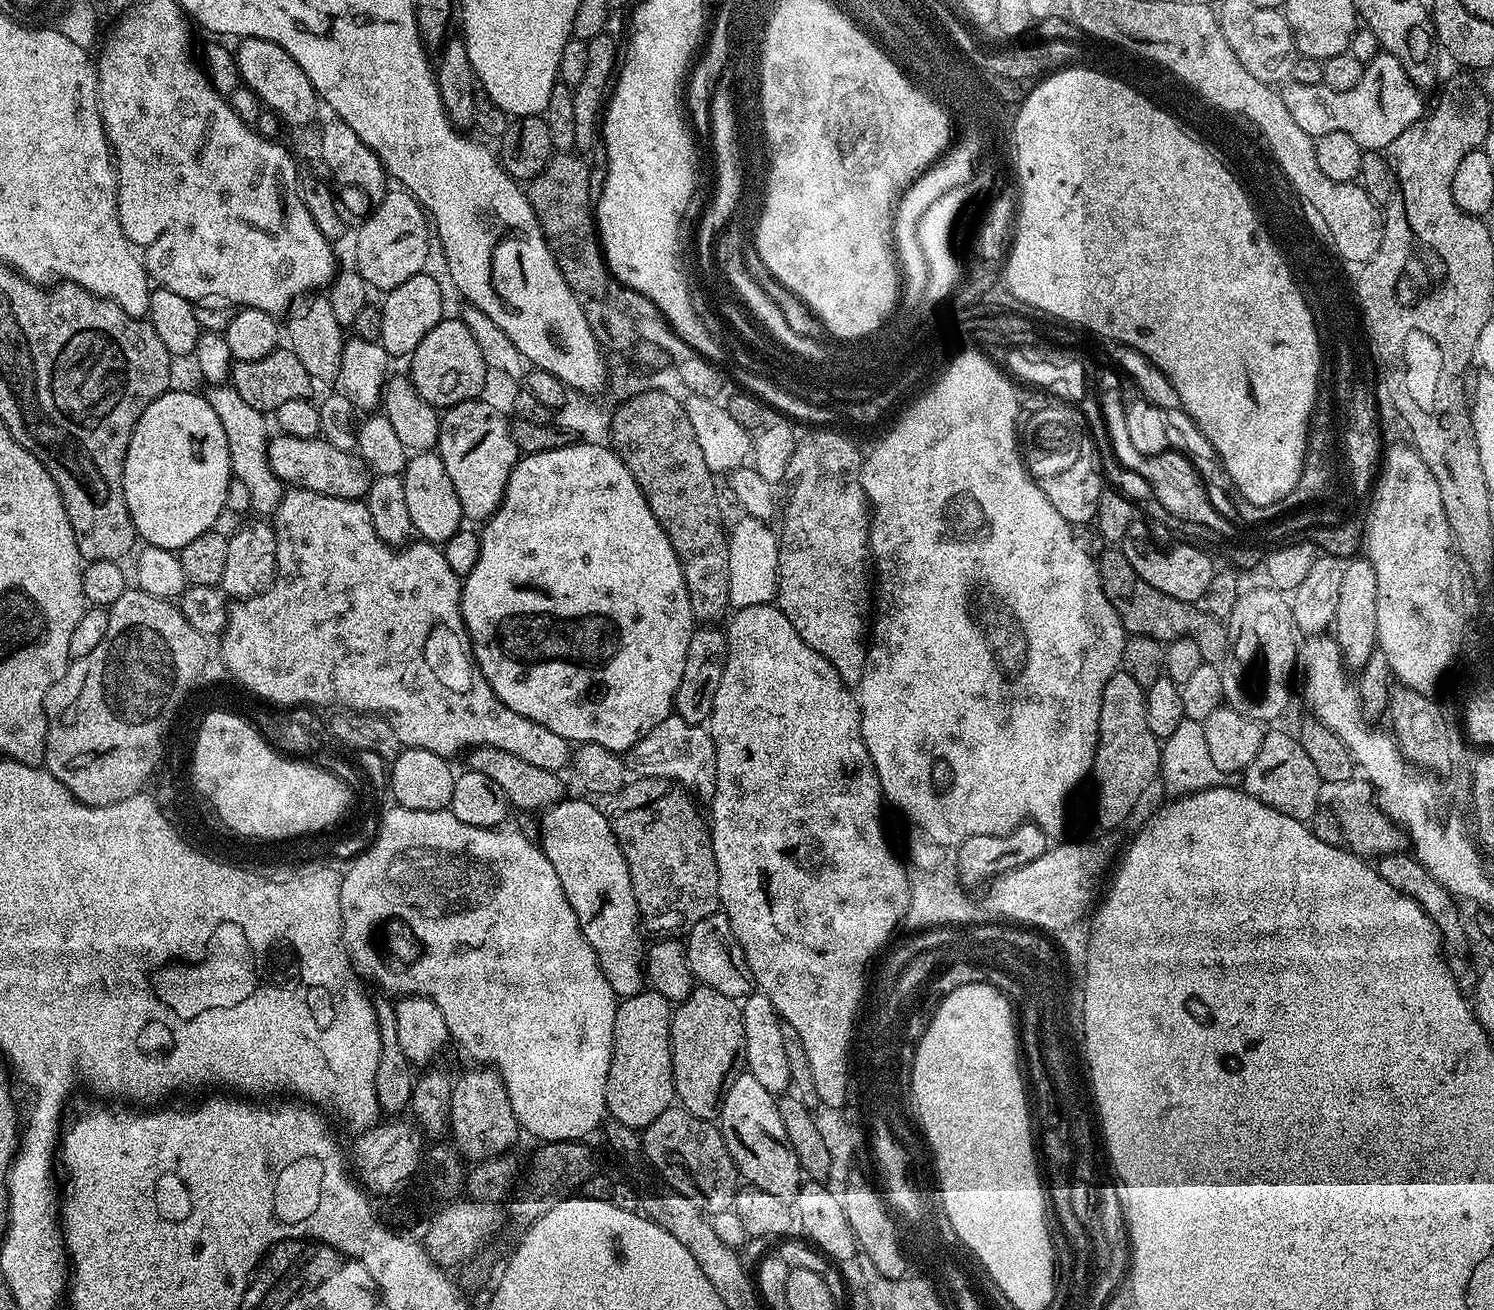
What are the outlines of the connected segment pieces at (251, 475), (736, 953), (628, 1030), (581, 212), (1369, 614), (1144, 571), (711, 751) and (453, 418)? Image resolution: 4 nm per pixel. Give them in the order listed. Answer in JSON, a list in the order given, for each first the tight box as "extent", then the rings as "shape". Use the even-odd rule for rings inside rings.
[{"extent":[203,384,284,516],"shape":[[[230,384],[207,385],[203,391],[203,396],[210,402],[214,412],[218,414],[219,422],[222,423],[222,430],[226,431],[232,475],[249,488],[252,512],[258,516],[273,515],[276,509],[280,507],[284,485],[270,467],[268,454],[270,439],[268,424],[270,428],[270,422],[267,415],[254,409],[254,406],[247,405]]]},{"extent":[686,910,753,1002],"shape":[[[718,910],[714,914],[710,914],[710,918],[702,918],[702,922],[698,922],[698,926],[694,926],[686,934],[686,947],[688,950],[688,965],[692,971],[693,977],[703,987],[710,990],[718,990],[718,994],[726,994],[726,998],[737,1002],[743,1001],[744,997],[753,991],[752,975],[748,969],[748,963],[744,957],[744,951],[738,941],[734,930],[730,926],[730,918],[722,910]]]},{"extent":[606,990,673,1130],"shape":[[[645,990],[625,996],[616,1005],[612,1061],[606,1078],[607,1115],[622,1126],[643,1130],[667,1108],[673,1107],[672,1025],[673,1005],[662,994]]]},{"extent":[530,154,610,294],"shape":[[[564,154],[553,155],[542,174],[531,181],[530,199],[540,217],[542,234],[556,255],[556,265],[562,270],[562,278],[566,278],[573,292],[585,294],[602,287],[610,273],[598,239],[592,176],[582,161],[572,160],[568,164],[567,158]]]},{"extent":[1331,558,1378,670],"shape":[[[1353,558],[1344,565],[1342,586],[1338,590],[1338,610],[1334,610],[1331,631],[1334,633],[1336,644],[1340,647],[1345,665],[1354,670],[1360,670],[1366,666],[1370,654],[1378,647],[1376,643],[1378,638],[1378,578],[1374,578],[1374,566],[1366,558]]]},{"extent":[1122,518,1214,604],"shape":[[[1137,518],[1130,530],[1126,530],[1122,541],[1122,551],[1130,566],[1138,570],[1138,578],[1146,578],[1146,582],[1150,582],[1154,590],[1162,590],[1162,594],[1170,594],[1170,598],[1178,598],[1187,604],[1203,601],[1214,573],[1211,558],[1200,549],[1203,547],[1192,542],[1180,542],[1184,544],[1176,544],[1173,548],[1159,548],[1152,541],[1152,532],[1147,526],[1149,527],[1143,519]]]},{"extent":[626,714,717,802],"shape":[[[669,714],[644,735],[626,754],[627,769],[637,777],[666,777],[687,788],[700,802],[710,802],[717,790],[717,750],[711,731]]]},{"extent":[436,398,518,522],"shape":[[[477,398],[456,404],[440,417],[440,437],[436,448],[442,458],[442,466],[446,466],[446,474],[450,474],[450,482],[454,482],[458,502],[469,521],[487,522],[496,513],[504,497],[512,467],[516,465],[518,449],[512,437],[509,417],[504,416],[507,415],[501,409],[490,406],[481,398]]]}]

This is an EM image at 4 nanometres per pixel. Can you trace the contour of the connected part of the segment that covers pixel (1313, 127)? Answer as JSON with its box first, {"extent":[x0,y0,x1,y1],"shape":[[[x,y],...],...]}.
{"extent":[1280,50,1426,150],"shape":[[[1380,50],[1372,61],[1367,61],[1361,80],[1353,89],[1336,90],[1325,83],[1318,86],[1302,86],[1291,82],[1283,85],[1280,97],[1286,102],[1286,110],[1301,130],[1313,138],[1322,134],[1350,134],[1354,142],[1365,150],[1387,150],[1390,142],[1426,112],[1421,89],[1406,74],[1402,62],[1390,53]]]}

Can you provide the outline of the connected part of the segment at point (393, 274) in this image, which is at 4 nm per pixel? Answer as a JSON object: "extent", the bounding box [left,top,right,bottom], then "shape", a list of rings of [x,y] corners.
{"extent":[354,190,430,294],"shape":[[[403,190],[385,192],[382,202],[371,210],[373,212],[365,218],[364,225],[356,232],[356,264],[354,264],[354,268],[355,271],[362,274],[369,289],[381,288],[381,293],[386,294],[391,288],[402,286],[402,282],[406,282],[406,278],[414,278],[419,272],[425,271],[424,263],[428,260],[428,236],[430,240],[430,220],[419,202]]]}

